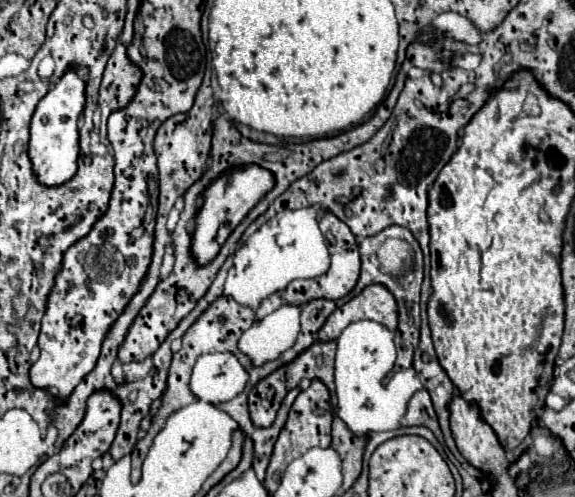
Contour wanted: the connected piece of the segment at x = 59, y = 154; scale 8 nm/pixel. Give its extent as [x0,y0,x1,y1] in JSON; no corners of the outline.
[28,69,84,187]

